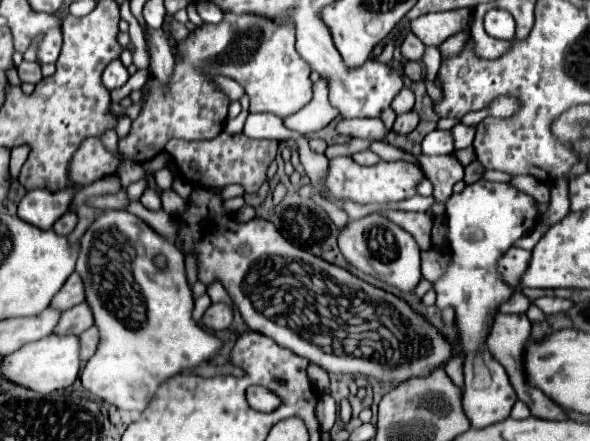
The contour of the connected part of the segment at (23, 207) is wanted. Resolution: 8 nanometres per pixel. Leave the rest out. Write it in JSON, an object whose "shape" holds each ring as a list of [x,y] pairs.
{"shape":[[[32,189],[28,191],[20,205],[18,217],[36,225],[38,229],[50,229],[56,219],[60,219],[72,201],[72,191],[56,191],[50,193],[48,189]]]}

